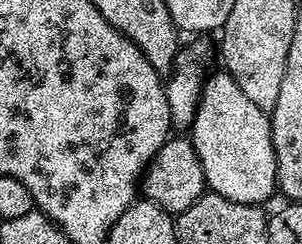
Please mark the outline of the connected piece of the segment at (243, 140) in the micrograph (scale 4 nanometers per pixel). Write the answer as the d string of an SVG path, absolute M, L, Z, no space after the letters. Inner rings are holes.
M218 69L215 75L207 74L202 84L202 93L198 96L198 108L194 110L192 124L192 142L206 186L228 201L265 204L270 194L275 194L278 186L276 177L276 153L272 145L270 115L256 109L240 85L224 69Z

